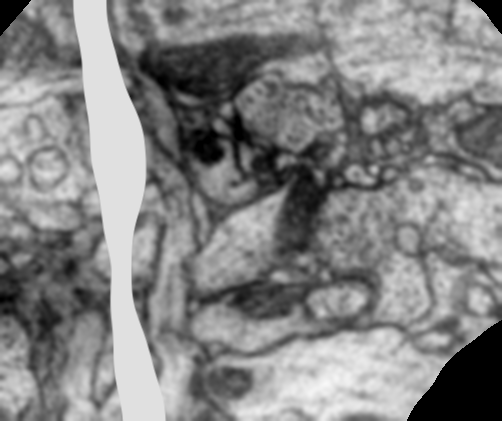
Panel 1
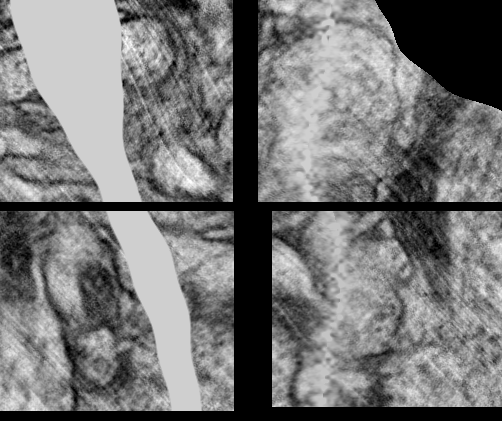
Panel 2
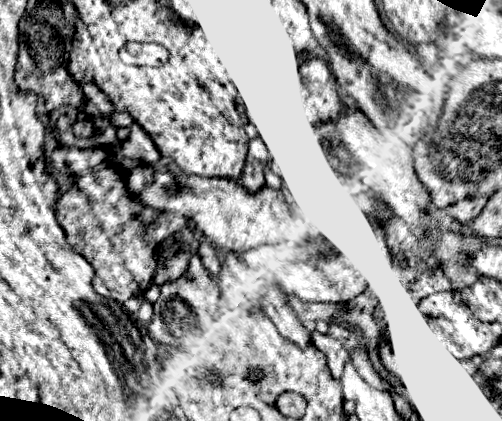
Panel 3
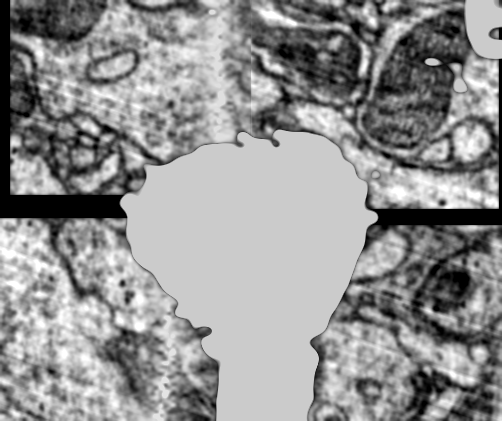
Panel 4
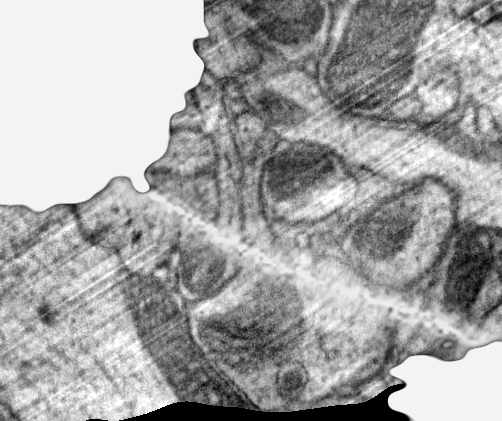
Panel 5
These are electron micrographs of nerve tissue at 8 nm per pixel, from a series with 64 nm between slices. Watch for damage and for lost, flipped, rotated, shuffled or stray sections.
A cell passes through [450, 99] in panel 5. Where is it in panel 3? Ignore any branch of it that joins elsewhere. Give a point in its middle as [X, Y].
[499, 216]

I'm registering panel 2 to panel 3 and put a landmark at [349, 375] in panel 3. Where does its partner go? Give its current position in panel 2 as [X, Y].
[219, 69]

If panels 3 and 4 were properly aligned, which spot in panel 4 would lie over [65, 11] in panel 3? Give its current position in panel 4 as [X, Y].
[18, 56]

